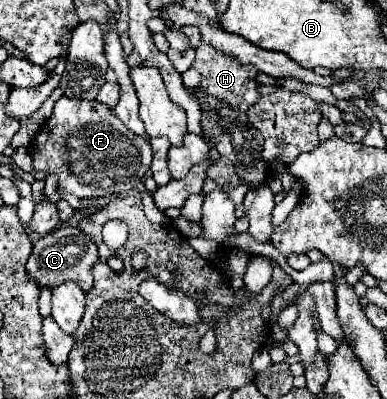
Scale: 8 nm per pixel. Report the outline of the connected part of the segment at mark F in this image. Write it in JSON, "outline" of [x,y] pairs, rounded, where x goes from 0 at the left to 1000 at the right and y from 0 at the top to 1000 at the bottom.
{"outline":[[[160,241],[140,261],[140,281],[119,306],[124,341],[103,356],[103,371],[83,371],[88,386],[88,426],[93,431],[119,431],[119,436],[145,436],[150,446],[150,481],[160,491],[186,486],[207,501],[243,501],[243,496],[269,496],[269,491],[315,491],[336,486],[351,461],[372,446],[377,426],[388,421],[393,406],[393,371],[377,346],[362,346],[341,336],[274,266],[258,256],[238,251],[186,251]]]}

